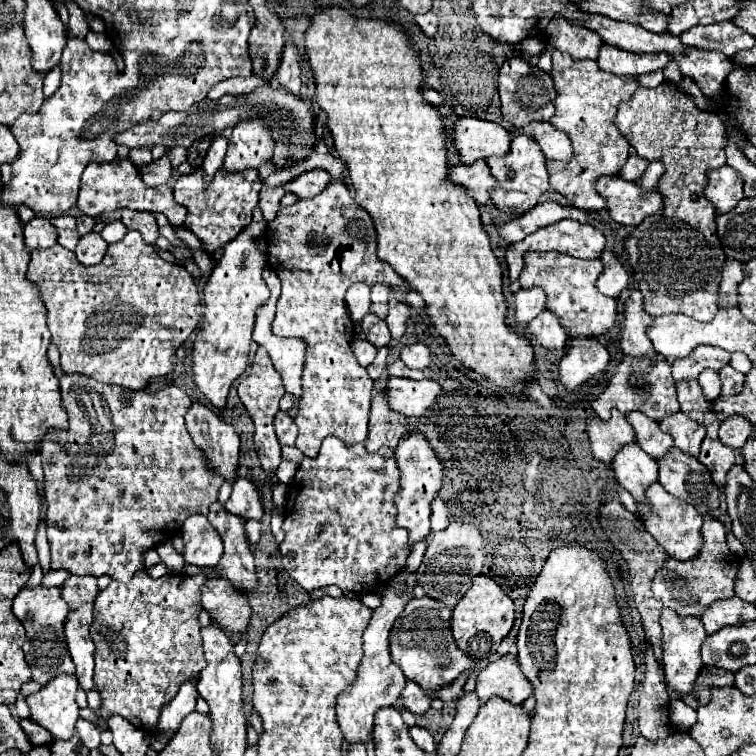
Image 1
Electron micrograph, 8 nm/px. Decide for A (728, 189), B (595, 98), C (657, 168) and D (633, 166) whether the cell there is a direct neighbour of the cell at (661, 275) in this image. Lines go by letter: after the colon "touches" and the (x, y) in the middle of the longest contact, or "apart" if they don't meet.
A: touches (706, 186)
B: touches (616, 124)
C: touches (664, 170)
D: touches (640, 156)

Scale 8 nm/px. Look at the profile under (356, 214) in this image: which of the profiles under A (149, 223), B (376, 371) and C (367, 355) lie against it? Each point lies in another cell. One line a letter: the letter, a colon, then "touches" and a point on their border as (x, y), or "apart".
A: apart
B: touches (368, 374)
C: touches (354, 354)

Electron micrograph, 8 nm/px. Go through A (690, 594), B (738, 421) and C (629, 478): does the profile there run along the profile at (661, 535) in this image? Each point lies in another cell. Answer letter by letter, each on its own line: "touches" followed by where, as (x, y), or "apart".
A: touches (698, 552)
B: apart
C: touches (648, 488)

